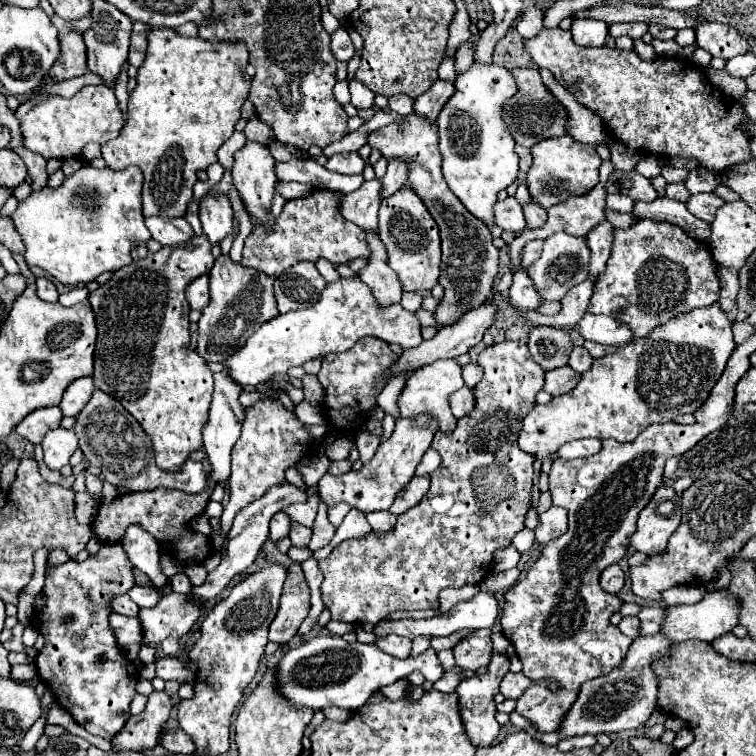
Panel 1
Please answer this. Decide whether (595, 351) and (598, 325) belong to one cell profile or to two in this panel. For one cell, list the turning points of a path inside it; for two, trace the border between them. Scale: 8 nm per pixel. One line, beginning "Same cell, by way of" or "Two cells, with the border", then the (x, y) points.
Two cells, with the border (586, 341), (595, 342), (598, 344), (612, 345), (616, 347)

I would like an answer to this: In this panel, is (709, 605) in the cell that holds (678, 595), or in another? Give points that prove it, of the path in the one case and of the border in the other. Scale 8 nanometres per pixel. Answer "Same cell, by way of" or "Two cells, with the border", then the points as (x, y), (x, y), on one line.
Two cells, with the border (667, 607), (697, 604), (698, 602), (700, 602), (700, 600), (702, 600), (702, 598), (704, 598), (704, 596), (707, 594), (707, 591)

